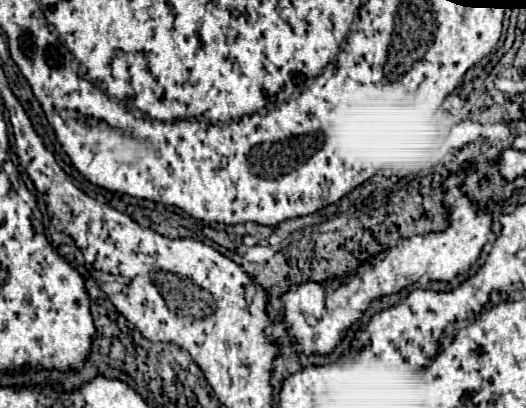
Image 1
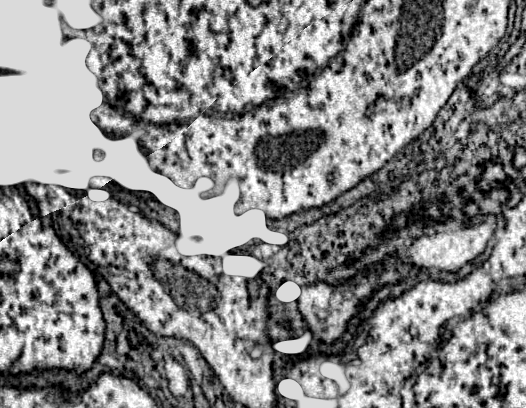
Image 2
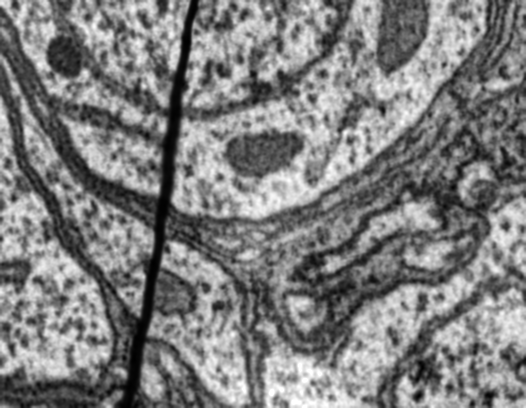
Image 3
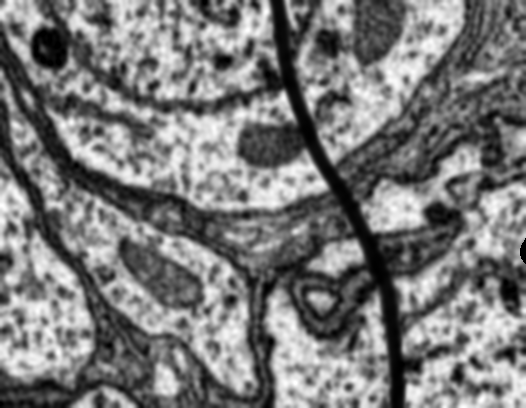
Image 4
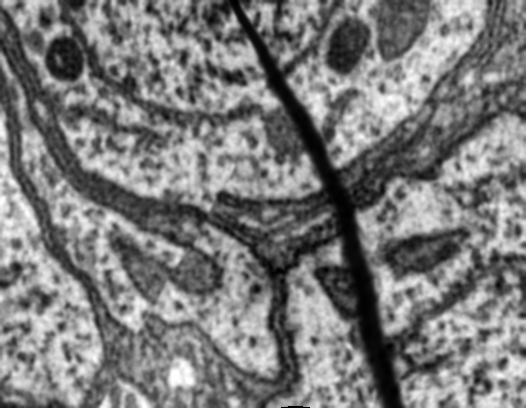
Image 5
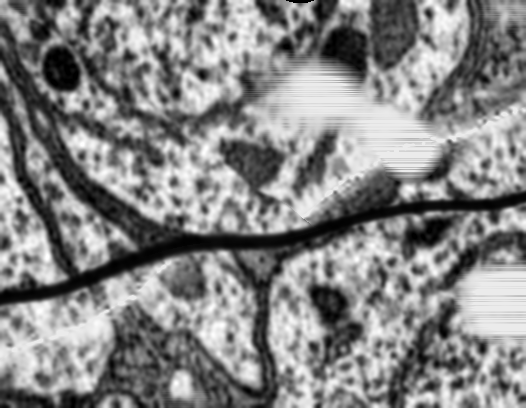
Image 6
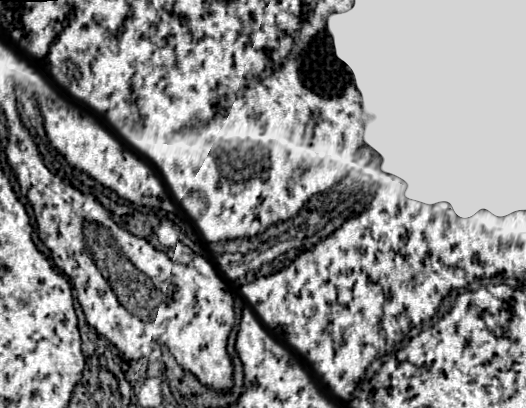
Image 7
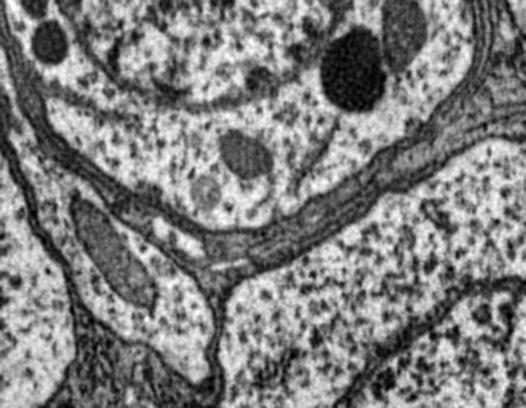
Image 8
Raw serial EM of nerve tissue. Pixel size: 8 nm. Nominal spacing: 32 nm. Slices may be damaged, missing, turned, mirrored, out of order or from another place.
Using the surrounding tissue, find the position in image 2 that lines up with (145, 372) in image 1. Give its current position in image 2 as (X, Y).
(153, 366)

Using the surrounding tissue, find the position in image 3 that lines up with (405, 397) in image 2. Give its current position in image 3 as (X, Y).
(388, 401)

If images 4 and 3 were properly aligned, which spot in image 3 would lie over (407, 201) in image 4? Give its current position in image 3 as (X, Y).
(429, 204)

